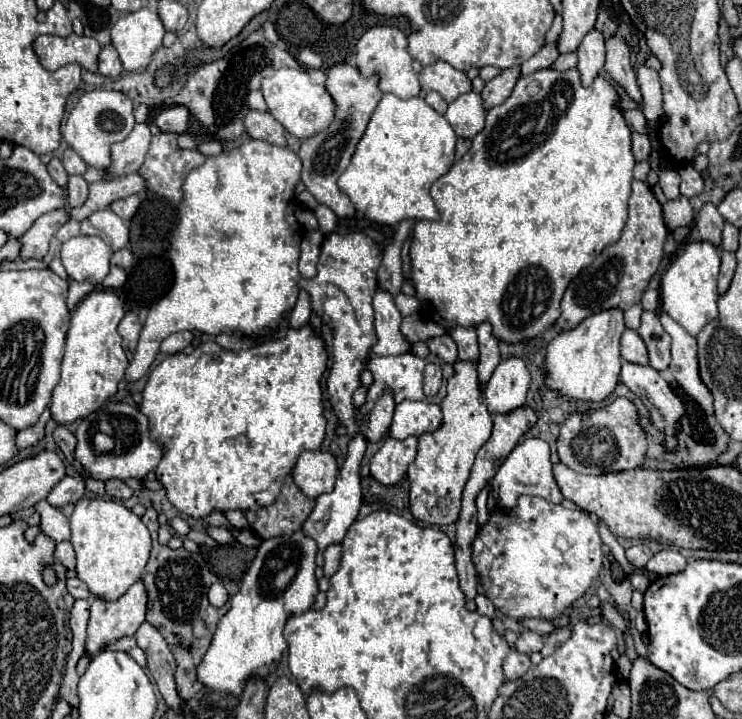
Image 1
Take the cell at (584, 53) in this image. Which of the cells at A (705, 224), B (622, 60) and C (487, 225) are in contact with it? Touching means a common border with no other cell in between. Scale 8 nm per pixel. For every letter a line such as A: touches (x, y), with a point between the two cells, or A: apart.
A: apart
B: touches (605, 53)
C: touches (580, 78)

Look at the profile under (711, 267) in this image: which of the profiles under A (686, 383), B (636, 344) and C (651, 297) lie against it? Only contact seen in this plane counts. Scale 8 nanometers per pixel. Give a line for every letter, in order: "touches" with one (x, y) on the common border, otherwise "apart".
A: touches (677, 322)
B: apart
C: touches (659, 298)

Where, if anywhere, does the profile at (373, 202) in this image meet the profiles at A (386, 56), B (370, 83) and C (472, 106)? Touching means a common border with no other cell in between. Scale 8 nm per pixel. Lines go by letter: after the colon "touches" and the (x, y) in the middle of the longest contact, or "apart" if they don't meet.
A: touches (401, 97)
B: touches (352, 157)
C: touches (450, 125)

